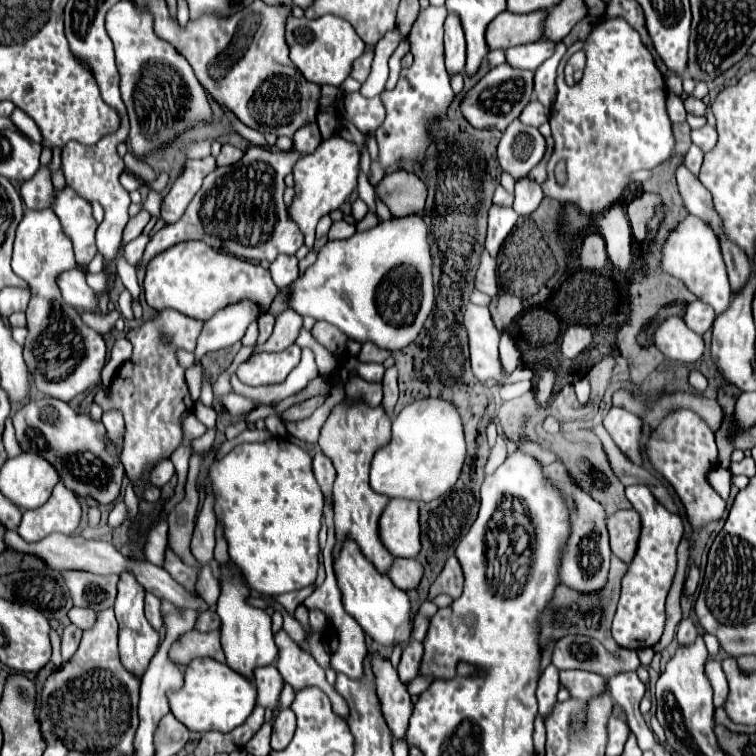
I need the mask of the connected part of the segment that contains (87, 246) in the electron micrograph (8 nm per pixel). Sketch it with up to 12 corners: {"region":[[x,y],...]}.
{"region":[[70,187],[55,189],[54,211],[78,263],[96,255],[96,219]]}

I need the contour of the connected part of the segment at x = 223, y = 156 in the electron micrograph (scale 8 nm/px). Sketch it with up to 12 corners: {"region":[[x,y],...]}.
{"region":[[222,145],[218,165],[238,163],[244,151],[234,145]]}

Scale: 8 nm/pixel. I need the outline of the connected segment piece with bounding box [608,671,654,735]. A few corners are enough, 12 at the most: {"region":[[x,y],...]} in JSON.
{"region":[[634,671],[608,679],[636,735],[654,735],[638,709],[644,683]]}

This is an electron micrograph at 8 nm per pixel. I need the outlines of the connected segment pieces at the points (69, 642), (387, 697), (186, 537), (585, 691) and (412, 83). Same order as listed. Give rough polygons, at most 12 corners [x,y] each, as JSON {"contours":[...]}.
{"contours":[[[68,625],[62,633],[62,659],[76,653],[82,629]],[[372,655],[376,689],[394,739],[406,739],[414,703],[390,661]],[[204,455],[190,457],[186,497],[166,515],[170,547],[186,565],[200,503],[196,480]],[[560,671],[572,697],[588,701],[608,691],[590,671]],[[446,7],[420,9],[414,63],[380,95],[376,186],[398,159],[422,165],[454,101]]]}

